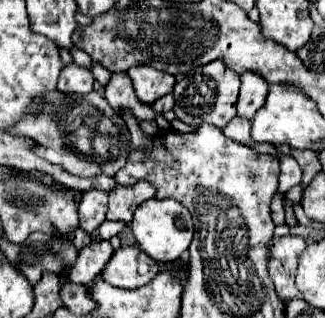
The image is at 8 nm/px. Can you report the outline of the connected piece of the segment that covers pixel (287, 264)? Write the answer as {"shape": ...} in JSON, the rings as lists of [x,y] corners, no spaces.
{"shape":[[[294,235],[272,237],[268,243],[268,249],[270,249],[268,273],[276,285],[278,297],[284,301],[302,297],[302,293],[298,293],[298,287],[294,283],[294,273],[298,265],[298,255],[306,249],[304,239]]]}

